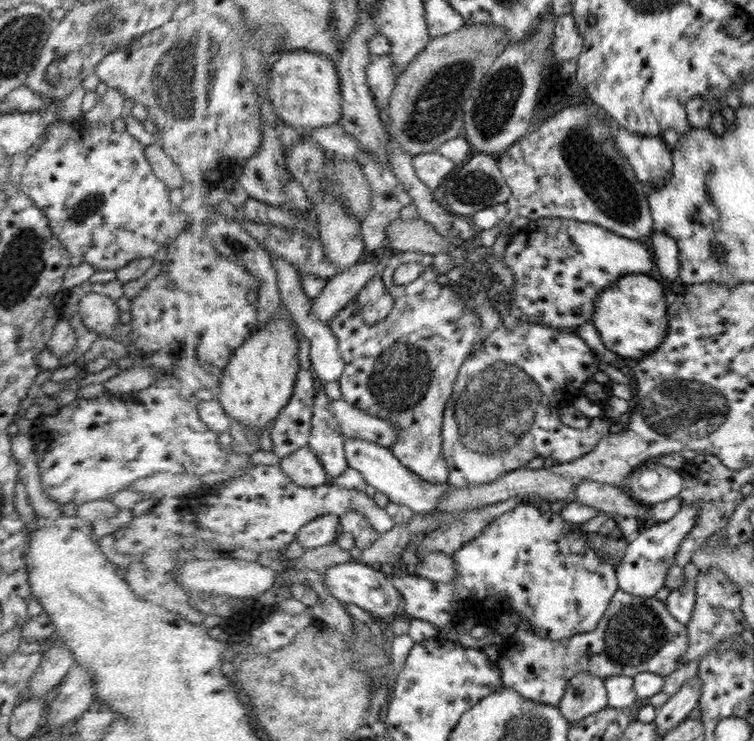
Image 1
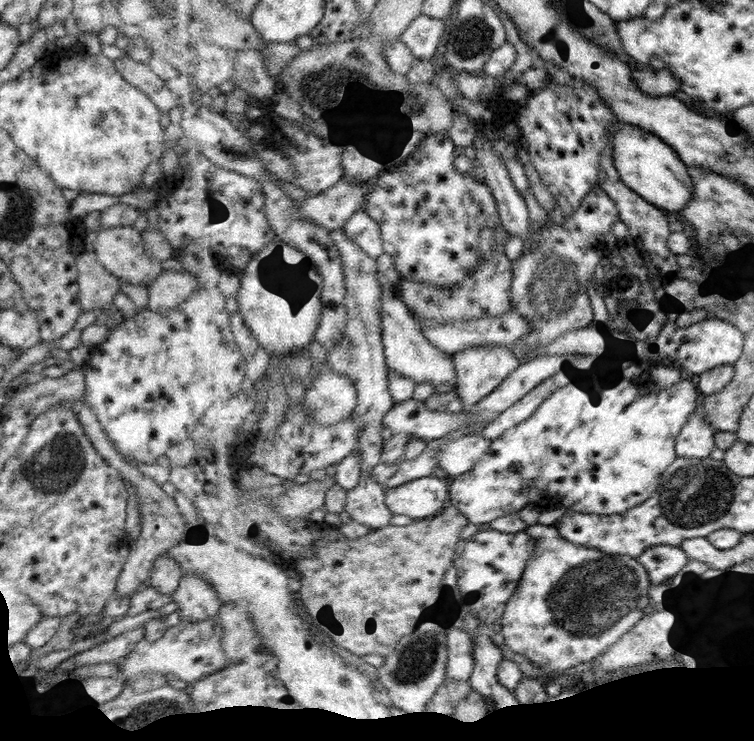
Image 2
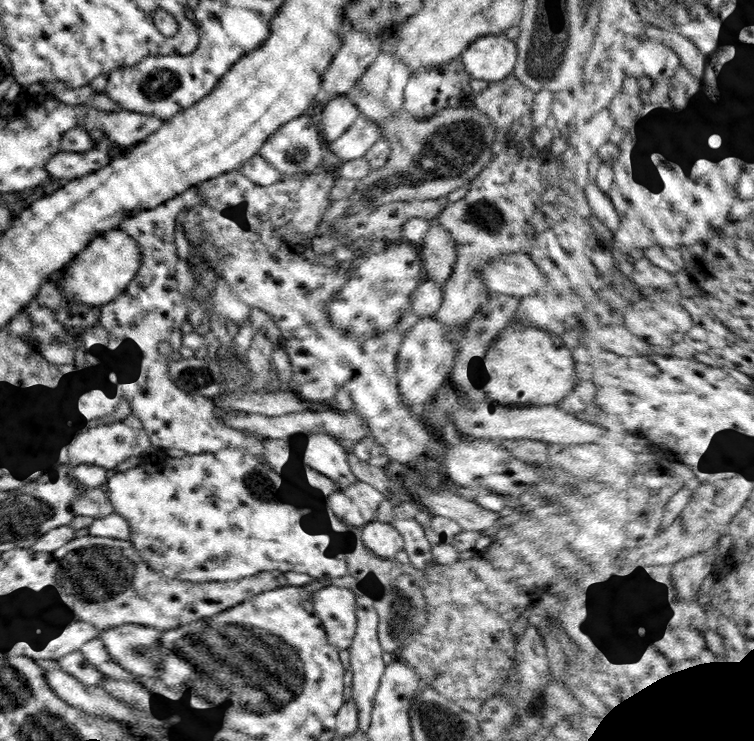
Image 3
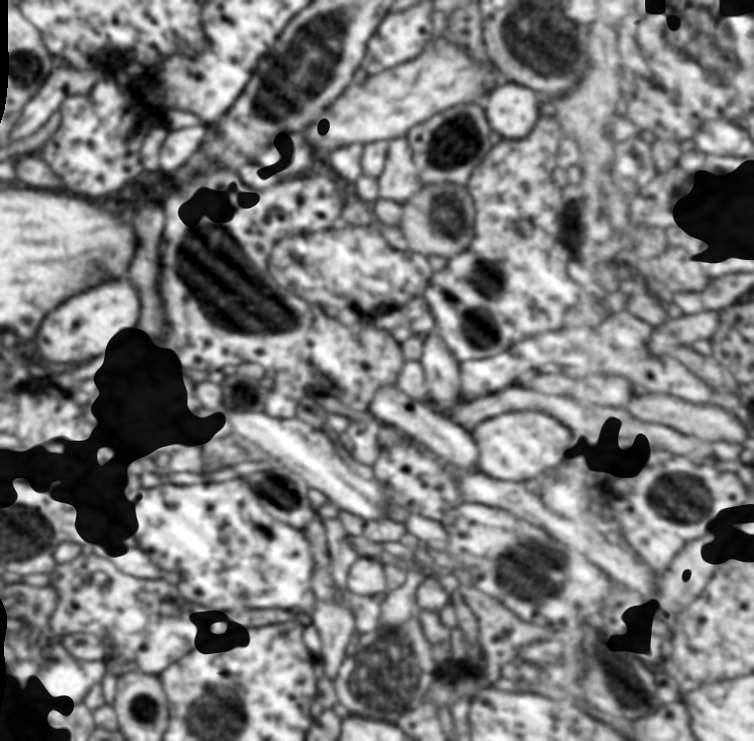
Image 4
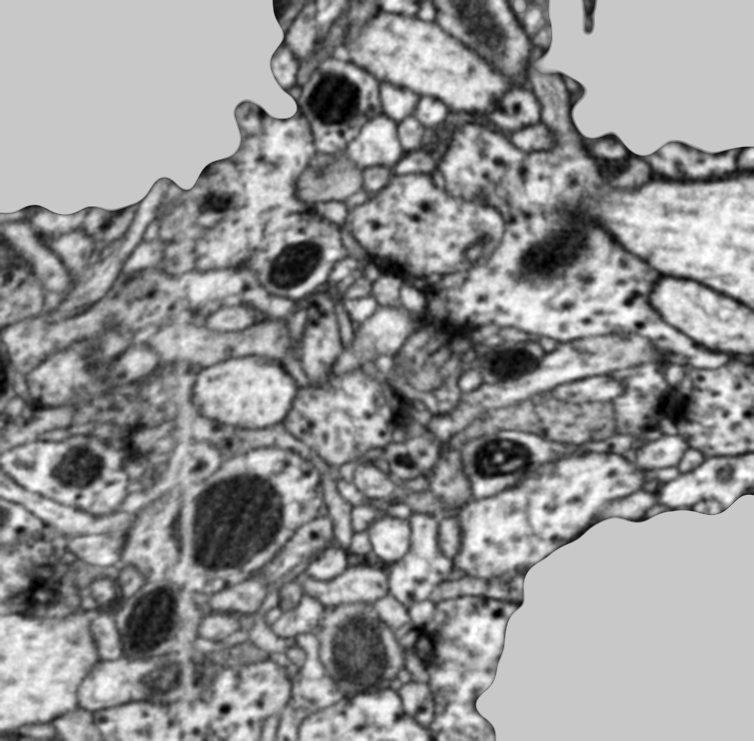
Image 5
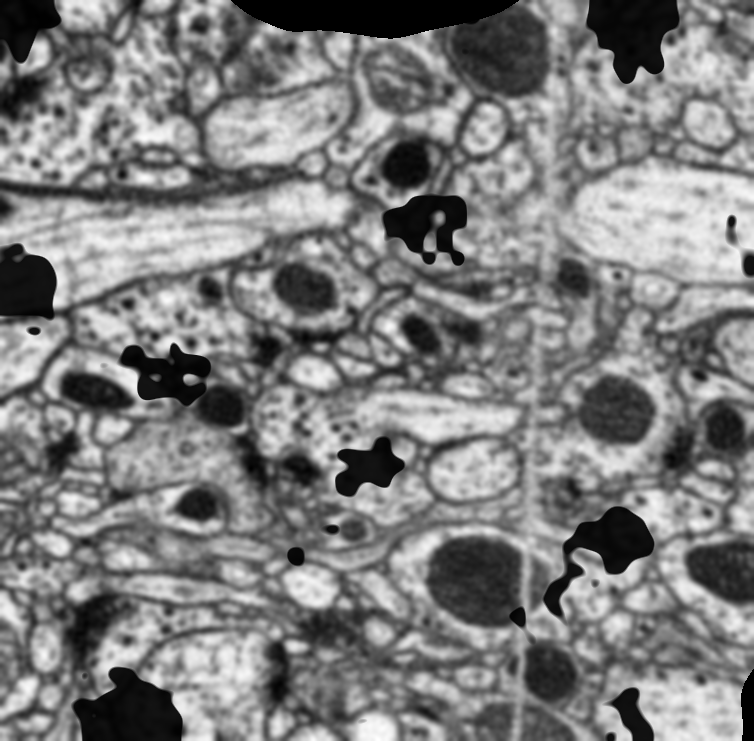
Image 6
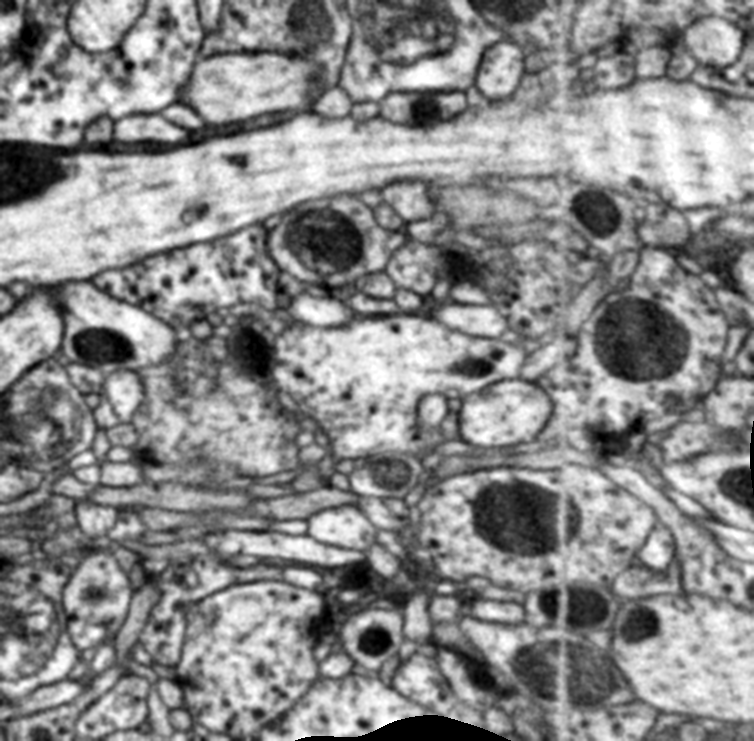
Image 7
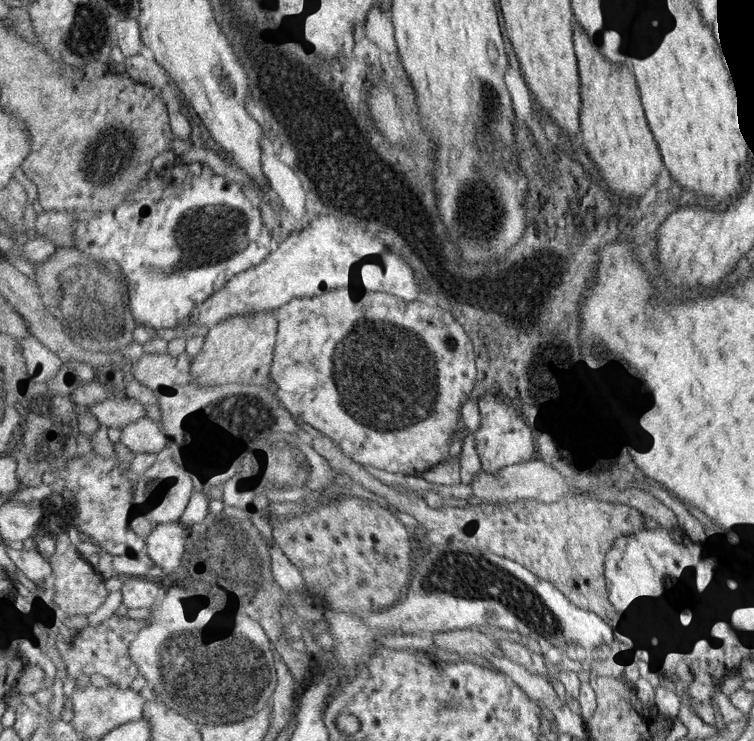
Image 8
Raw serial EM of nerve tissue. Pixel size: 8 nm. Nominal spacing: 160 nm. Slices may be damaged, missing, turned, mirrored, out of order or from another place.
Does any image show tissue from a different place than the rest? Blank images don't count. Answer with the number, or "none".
8

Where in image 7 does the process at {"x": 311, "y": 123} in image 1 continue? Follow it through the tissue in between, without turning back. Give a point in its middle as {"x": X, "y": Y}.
{"x": 500, "y": 70}

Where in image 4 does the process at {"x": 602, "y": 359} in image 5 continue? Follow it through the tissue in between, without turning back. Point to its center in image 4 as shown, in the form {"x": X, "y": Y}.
{"x": 306, "y": 451}

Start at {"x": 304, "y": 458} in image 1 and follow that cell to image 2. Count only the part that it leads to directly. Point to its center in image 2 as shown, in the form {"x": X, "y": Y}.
{"x": 330, "y": 399}

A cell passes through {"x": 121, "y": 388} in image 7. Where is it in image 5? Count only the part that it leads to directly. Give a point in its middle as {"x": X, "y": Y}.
{"x": 601, "y": 389}

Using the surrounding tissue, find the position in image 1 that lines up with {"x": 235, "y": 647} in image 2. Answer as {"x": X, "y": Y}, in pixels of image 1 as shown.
{"x": 122, "y": 733}

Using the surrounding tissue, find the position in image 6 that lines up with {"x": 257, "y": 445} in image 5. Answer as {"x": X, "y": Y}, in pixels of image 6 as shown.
{"x": 461, "y": 515}

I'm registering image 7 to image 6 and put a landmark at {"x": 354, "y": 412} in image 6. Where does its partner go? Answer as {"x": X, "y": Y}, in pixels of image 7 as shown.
{"x": 381, "y": 359}

